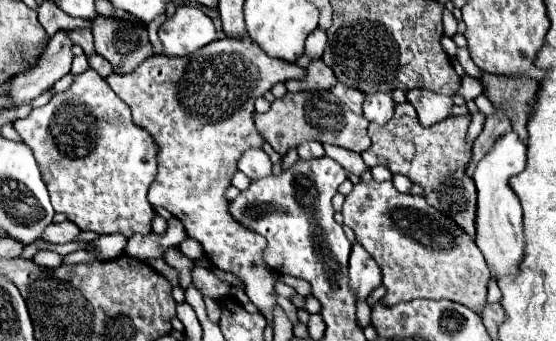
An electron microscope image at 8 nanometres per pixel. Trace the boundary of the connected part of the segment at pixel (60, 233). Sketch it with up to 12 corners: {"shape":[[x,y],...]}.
{"shape":[[72,221],[48,225],[42,239],[68,243],[80,235]]}

